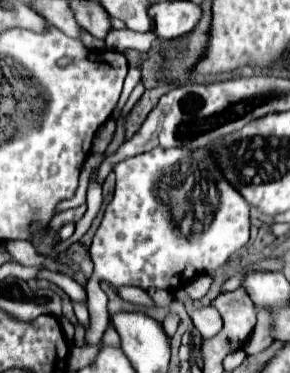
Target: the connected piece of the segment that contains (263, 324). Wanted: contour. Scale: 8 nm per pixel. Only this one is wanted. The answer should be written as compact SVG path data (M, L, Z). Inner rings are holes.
M256 307L256 315L258 315L258 323L254 327L254 331L250 333L248 341L244 343L244 351L248 355L258 355L260 351L268 349L274 341L272 341L272 315L270 311Z

